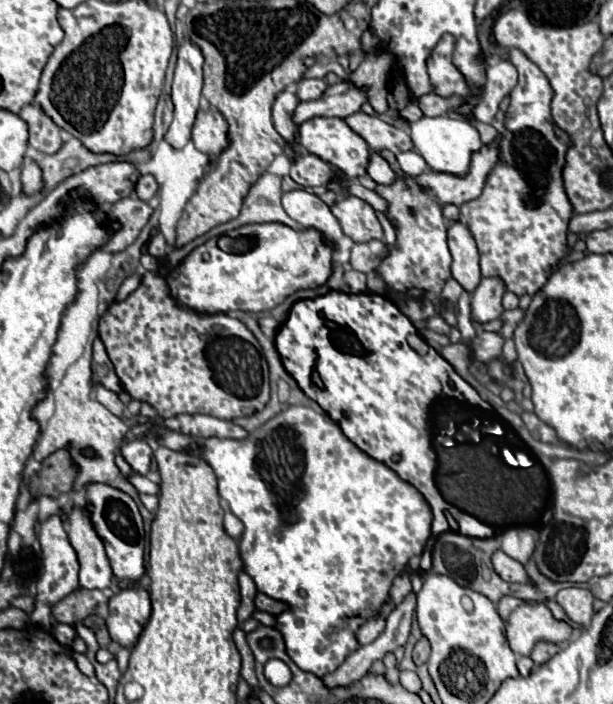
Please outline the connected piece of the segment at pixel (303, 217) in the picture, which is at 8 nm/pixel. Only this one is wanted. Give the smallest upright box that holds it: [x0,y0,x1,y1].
[282,190,342,246]

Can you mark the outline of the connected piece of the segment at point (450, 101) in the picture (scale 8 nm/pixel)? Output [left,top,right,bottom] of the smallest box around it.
[418,94,460,116]

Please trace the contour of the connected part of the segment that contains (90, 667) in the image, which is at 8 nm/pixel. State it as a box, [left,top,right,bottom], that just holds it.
[72,654,96,678]

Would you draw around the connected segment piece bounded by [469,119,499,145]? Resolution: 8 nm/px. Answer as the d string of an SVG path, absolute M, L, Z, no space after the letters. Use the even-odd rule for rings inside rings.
M472 119L469 121L478 130L482 143L485 145L495 141L499 133L492 126L489 125L477 125L477 120Z

